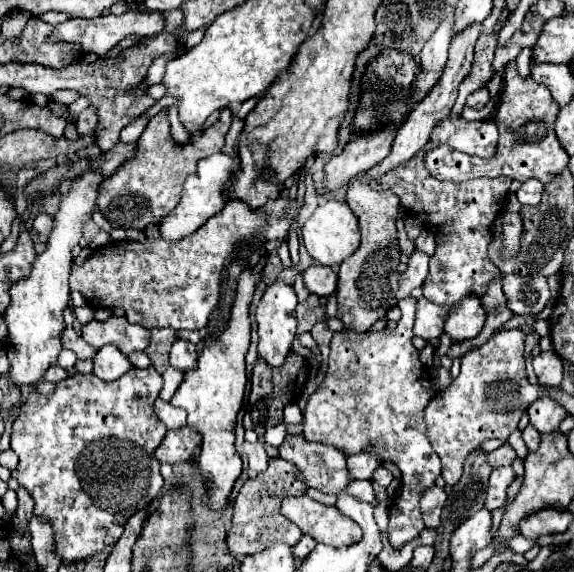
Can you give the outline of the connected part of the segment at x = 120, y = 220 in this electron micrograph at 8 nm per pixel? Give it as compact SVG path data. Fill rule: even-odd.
M162 109L156 117L150 119L146 131L138 139L138 153L134 159L128 159L112 177L104 179L98 195L98 209L110 221L112 227L122 229L144 229L150 223L160 223L164 215L172 213L180 201L182 185L188 175L196 173L200 159L210 157L224 147L224 137L232 123L232 111L224 109L218 121L208 127L196 141L180 147L170 133L168 109Z

